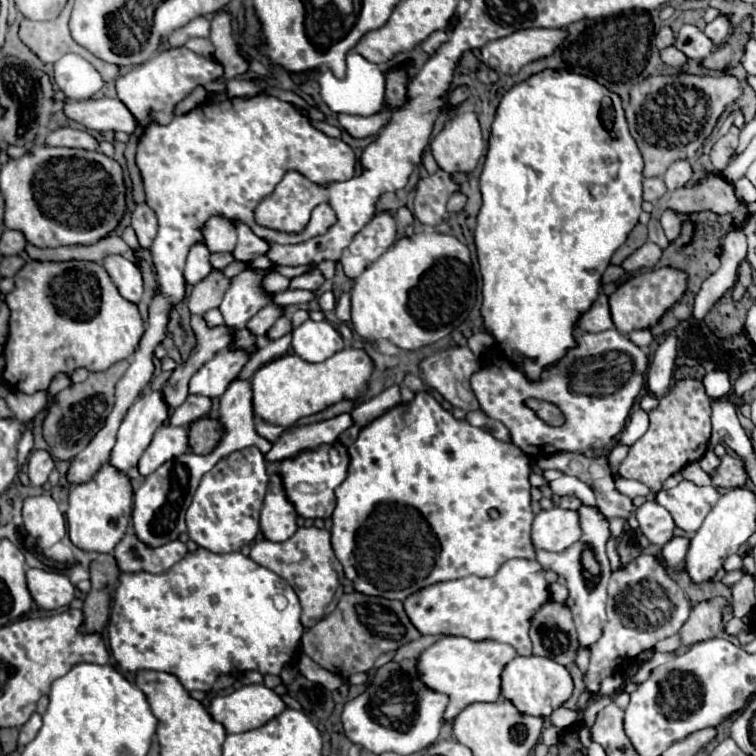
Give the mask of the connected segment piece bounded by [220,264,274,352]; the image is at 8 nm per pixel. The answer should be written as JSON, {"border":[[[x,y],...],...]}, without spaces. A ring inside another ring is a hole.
{"border":[[[246,264],[246,268],[230,280],[220,312],[224,316],[224,324],[236,330],[234,348],[250,352],[256,350],[256,338],[246,330],[246,322],[264,306],[274,304],[274,294],[262,286],[268,272],[270,268],[252,268]]]}

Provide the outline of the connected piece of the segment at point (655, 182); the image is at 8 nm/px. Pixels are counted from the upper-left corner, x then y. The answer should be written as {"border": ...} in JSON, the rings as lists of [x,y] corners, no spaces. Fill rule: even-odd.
{"border":[[[644,178],[644,200],[656,202],[666,194],[666,184],[662,178]]]}

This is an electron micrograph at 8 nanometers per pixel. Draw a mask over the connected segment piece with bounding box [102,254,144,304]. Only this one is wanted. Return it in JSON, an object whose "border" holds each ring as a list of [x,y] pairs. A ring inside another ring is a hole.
{"border":[[[110,254],[102,260],[102,266],[106,266],[112,282],[116,284],[116,288],[120,290],[120,294],[138,304],[140,298],[142,298],[142,292],[144,292],[144,282],[142,282],[142,274],[140,274],[140,268],[126,260],[124,256],[118,256],[118,254]]]}

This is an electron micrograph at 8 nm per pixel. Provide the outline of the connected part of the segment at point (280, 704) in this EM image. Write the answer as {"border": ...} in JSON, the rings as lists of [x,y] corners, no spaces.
{"border":[[[250,684],[226,696],[216,696],[208,706],[208,712],[228,734],[242,734],[260,728],[284,710],[284,700],[264,684]]]}

